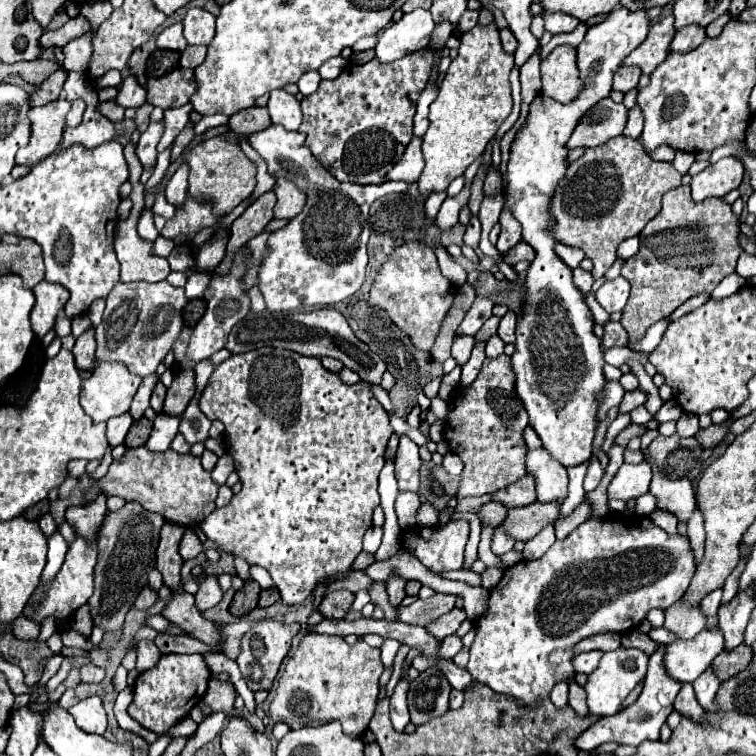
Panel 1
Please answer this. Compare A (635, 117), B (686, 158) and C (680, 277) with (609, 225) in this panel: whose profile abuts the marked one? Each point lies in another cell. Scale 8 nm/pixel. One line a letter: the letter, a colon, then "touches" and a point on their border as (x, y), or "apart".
A: touches (630, 137)
B: touches (676, 169)
C: touches (660, 208)

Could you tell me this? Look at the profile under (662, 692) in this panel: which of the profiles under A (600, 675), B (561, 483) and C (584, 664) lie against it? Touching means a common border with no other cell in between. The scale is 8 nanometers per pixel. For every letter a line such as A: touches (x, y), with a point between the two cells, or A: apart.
A: touches (646, 669)
B: apart
C: apart

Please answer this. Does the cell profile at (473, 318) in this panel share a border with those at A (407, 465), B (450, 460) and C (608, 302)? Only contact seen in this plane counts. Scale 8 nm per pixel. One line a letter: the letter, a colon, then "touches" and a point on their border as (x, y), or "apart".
A: apart
B: apart
C: apart

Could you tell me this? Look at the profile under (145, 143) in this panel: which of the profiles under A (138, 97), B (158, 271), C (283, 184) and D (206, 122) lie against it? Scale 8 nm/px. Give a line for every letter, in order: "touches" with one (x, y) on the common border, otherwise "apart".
A: apart
B: touches (137, 157)
C: apart
D: apart

